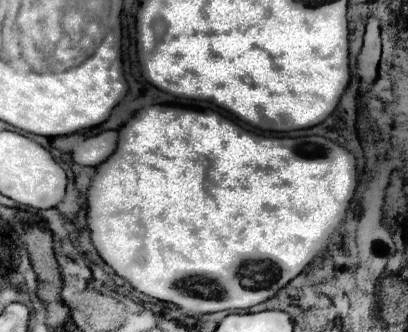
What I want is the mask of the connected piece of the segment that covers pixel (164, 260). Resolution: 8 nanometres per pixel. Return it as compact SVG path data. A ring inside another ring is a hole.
M154 104L148 108L138 110L122 128L118 128L118 148L114 154L104 160L102 164L96 166L94 180L88 186L88 210L86 210L86 224L90 228L90 240L100 254L100 258L132 288L138 292L152 296L162 302L176 304L190 316L200 316L200 314L212 314L220 310L244 310L252 308L254 304L260 304L268 298L272 298L282 286L286 286L292 278L296 278L312 260L316 254L324 252L330 238L338 232L338 226L342 224L350 200L354 196L354 190L358 186L356 178L356 160L354 156L342 148L340 144L322 138L322 136L304 136L304 138L270 138L270 136L258 136L254 132L248 132L234 124L232 120L224 118L220 112L214 110L190 110L190 108L178 108L170 104ZM260 260L270 260L278 268L278 278L262 290L250 290L244 288L238 280L238 270L242 264L248 262L260 262ZM188 280L204 280L204 286L210 290L208 296L202 294L192 294L188 288Z

